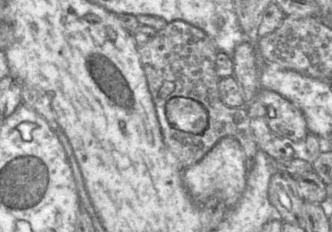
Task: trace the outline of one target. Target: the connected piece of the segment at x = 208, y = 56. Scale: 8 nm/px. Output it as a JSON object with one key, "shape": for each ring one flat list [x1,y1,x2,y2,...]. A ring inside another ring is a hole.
{"shape":[[176,20,157,32,155,37,138,48,149,91,160,125,163,141,168,151,176,158,179,169,199,162,222,138,233,137,241,145,246,158,247,170,259,150,250,126,246,106,231,108,220,99,215,64,219,52,214,41,201,29,181,20],[174,97,185,97,199,102,207,111,208,126,200,134,192,134,174,128,166,117,166,104]]}

